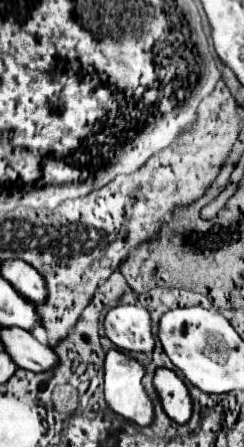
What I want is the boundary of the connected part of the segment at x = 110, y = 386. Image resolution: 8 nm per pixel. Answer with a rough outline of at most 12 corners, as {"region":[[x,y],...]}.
{"region":[[119,350],[105,356],[105,400],[147,426],[145,368]]}

